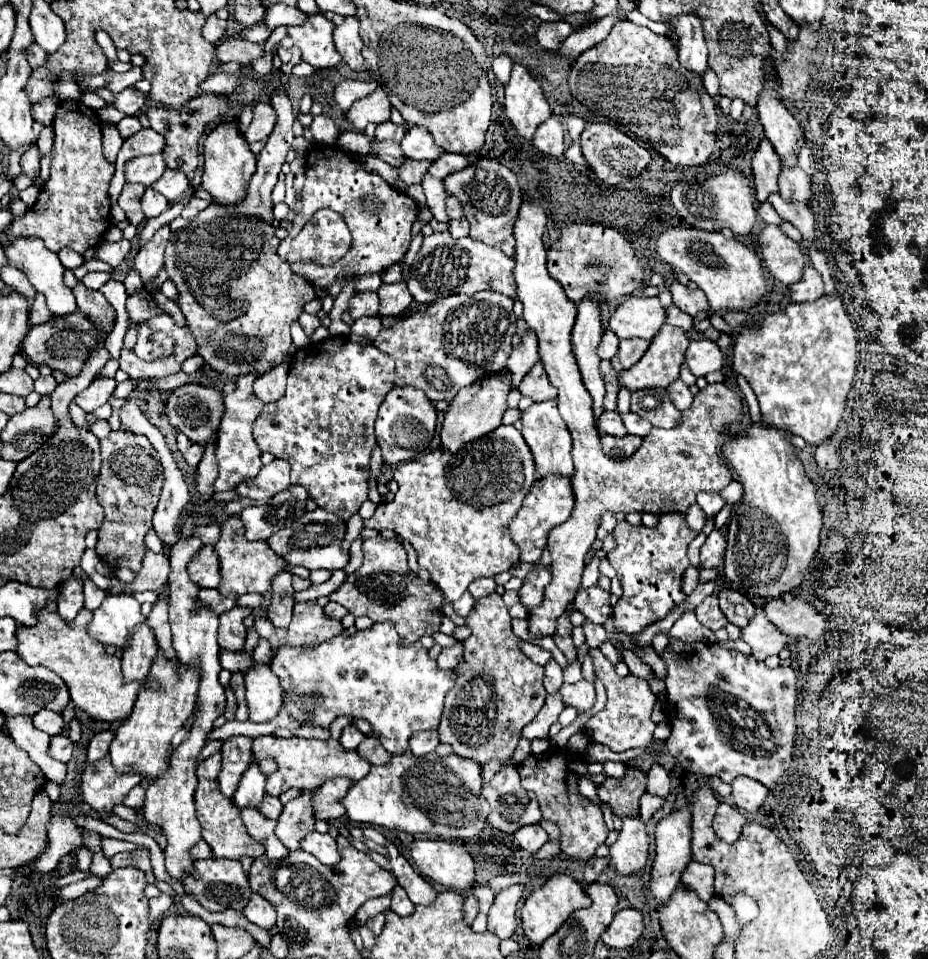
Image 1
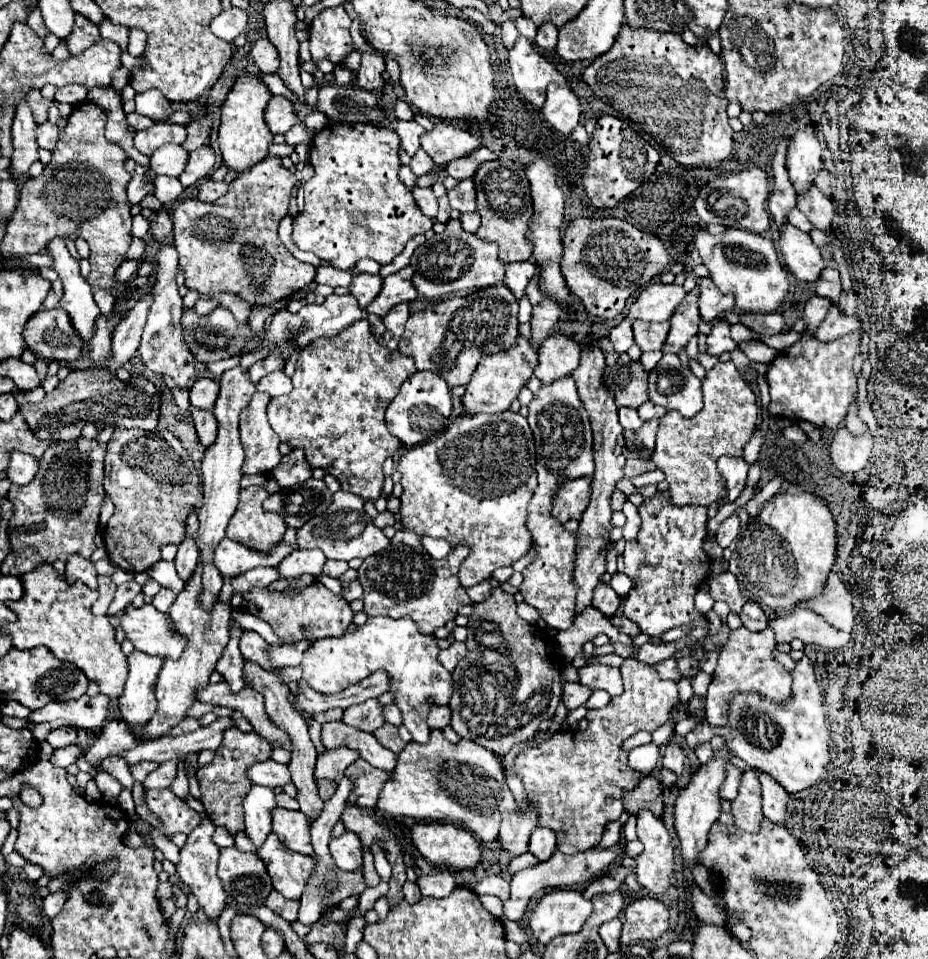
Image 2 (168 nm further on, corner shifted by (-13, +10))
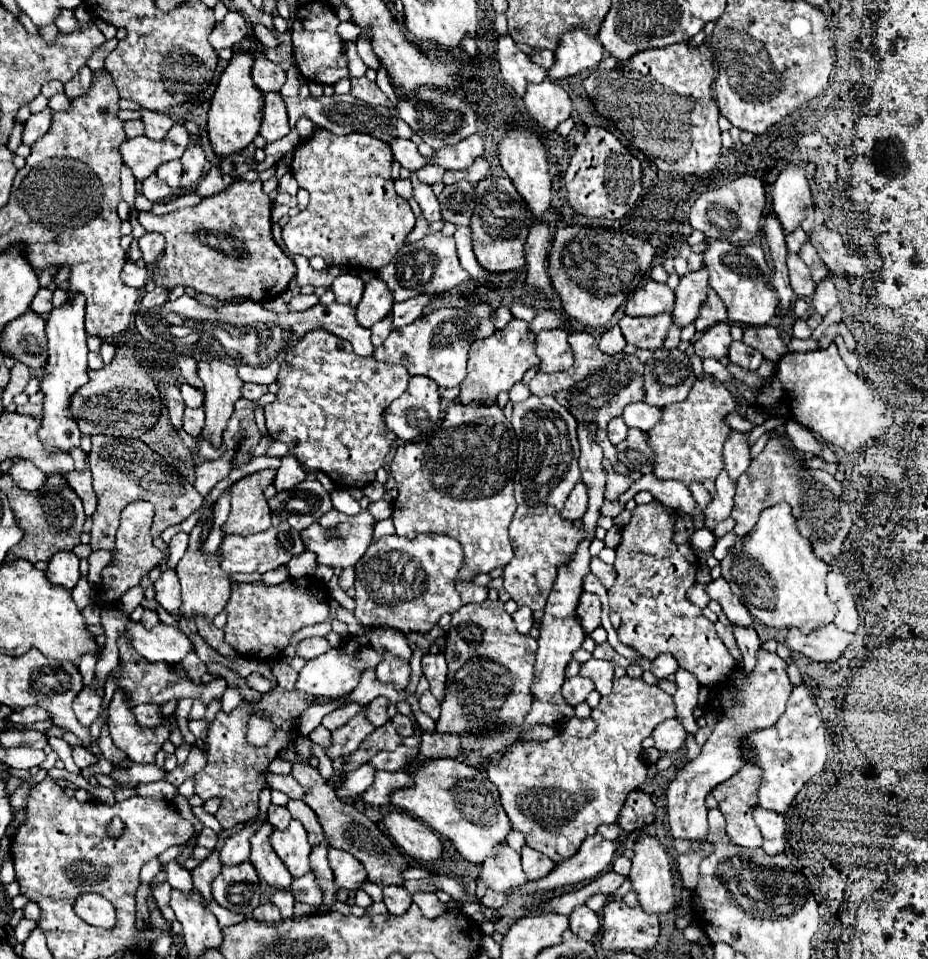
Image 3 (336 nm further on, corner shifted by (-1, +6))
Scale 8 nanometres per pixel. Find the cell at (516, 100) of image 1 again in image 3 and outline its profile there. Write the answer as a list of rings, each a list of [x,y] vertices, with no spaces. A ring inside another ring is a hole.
[[[507,35],[499,37],[497,61],[503,77],[527,77],[531,83],[539,83],[547,77],[547,71],[531,61],[529,55],[519,51],[515,41]]]

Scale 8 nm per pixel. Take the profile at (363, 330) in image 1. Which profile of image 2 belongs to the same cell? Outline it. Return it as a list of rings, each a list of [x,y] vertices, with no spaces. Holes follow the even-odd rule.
[[[399,303],[393,309],[389,309],[389,313],[383,317],[383,325],[393,333],[395,339],[399,339],[403,335],[403,327],[405,327],[407,317],[409,317],[409,305]]]

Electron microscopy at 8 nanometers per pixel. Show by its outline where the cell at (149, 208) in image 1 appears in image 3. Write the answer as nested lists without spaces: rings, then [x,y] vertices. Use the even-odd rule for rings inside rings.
[[[151,175],[143,181],[143,195],[151,201],[151,203],[157,203],[157,201],[163,201],[171,195],[171,187],[165,185],[157,175]]]

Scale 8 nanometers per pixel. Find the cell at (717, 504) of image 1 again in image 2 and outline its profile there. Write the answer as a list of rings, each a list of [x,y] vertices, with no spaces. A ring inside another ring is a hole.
[[[719,457],[717,459],[717,471],[721,473],[721,479],[725,481],[725,501],[727,503],[735,501],[741,495],[741,489],[745,489],[749,465],[743,459]]]

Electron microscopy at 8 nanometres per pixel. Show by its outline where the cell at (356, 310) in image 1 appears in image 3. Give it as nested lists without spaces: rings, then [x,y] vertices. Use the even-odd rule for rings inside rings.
[[[343,273],[333,279],[329,289],[335,293],[337,303],[347,303],[347,305],[355,307],[363,295],[363,281],[357,275]]]

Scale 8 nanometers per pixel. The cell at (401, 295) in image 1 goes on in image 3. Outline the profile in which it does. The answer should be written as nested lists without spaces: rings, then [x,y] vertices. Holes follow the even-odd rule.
[[[373,277],[371,281],[365,283],[365,291],[363,291],[363,299],[357,305],[357,321],[363,327],[373,327],[377,321],[381,321],[381,317],[385,317],[389,313],[389,307],[393,303],[391,291],[387,289],[387,285]]]

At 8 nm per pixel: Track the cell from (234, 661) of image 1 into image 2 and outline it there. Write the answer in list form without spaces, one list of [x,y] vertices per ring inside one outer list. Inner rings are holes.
[[[299,641],[299,643],[291,643],[291,645],[269,645],[267,653],[269,653],[269,661],[271,667],[285,667],[285,665],[299,665],[301,663],[301,653],[309,647],[311,641]]]

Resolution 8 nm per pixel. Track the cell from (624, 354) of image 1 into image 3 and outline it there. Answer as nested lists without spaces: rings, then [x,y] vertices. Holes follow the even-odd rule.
[[[659,313],[657,317],[629,317],[625,315],[619,321],[623,337],[627,343],[633,343],[643,349],[659,349],[663,347],[663,339],[667,329],[673,323],[671,313]]]

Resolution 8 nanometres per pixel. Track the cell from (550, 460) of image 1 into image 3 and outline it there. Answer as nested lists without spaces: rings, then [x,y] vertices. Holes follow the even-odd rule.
[[[531,395],[529,399],[513,405],[511,423],[519,441],[517,473],[513,477],[517,511],[509,525],[515,555],[503,569],[503,587],[517,605],[527,605],[533,611],[541,611],[553,589],[561,561],[565,561],[565,557],[577,549],[581,537],[585,537],[581,527],[575,527],[571,521],[561,517],[561,509],[571,489],[581,479],[577,465],[577,421],[555,401],[555,397]]]

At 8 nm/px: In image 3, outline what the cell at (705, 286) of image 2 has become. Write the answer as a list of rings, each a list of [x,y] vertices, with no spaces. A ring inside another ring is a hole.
[[[711,289],[709,291],[709,297],[695,321],[695,329],[697,331],[707,331],[711,325],[715,323],[721,323],[721,321],[727,321],[727,309],[725,309],[725,303],[721,301],[721,297]]]

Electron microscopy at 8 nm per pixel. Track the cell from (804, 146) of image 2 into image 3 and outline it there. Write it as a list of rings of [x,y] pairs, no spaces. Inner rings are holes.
[[[787,165],[773,185],[773,215],[779,219],[785,233],[793,233],[801,227],[801,221],[807,217],[807,209],[813,205],[809,183],[805,179],[805,171],[799,165]]]

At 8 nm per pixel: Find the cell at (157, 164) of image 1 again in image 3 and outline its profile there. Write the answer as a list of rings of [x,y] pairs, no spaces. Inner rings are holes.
[[[173,159],[169,163],[163,163],[157,171],[157,177],[161,181],[165,181],[171,189],[177,189],[179,187],[179,181],[181,181],[181,161],[179,159]]]

